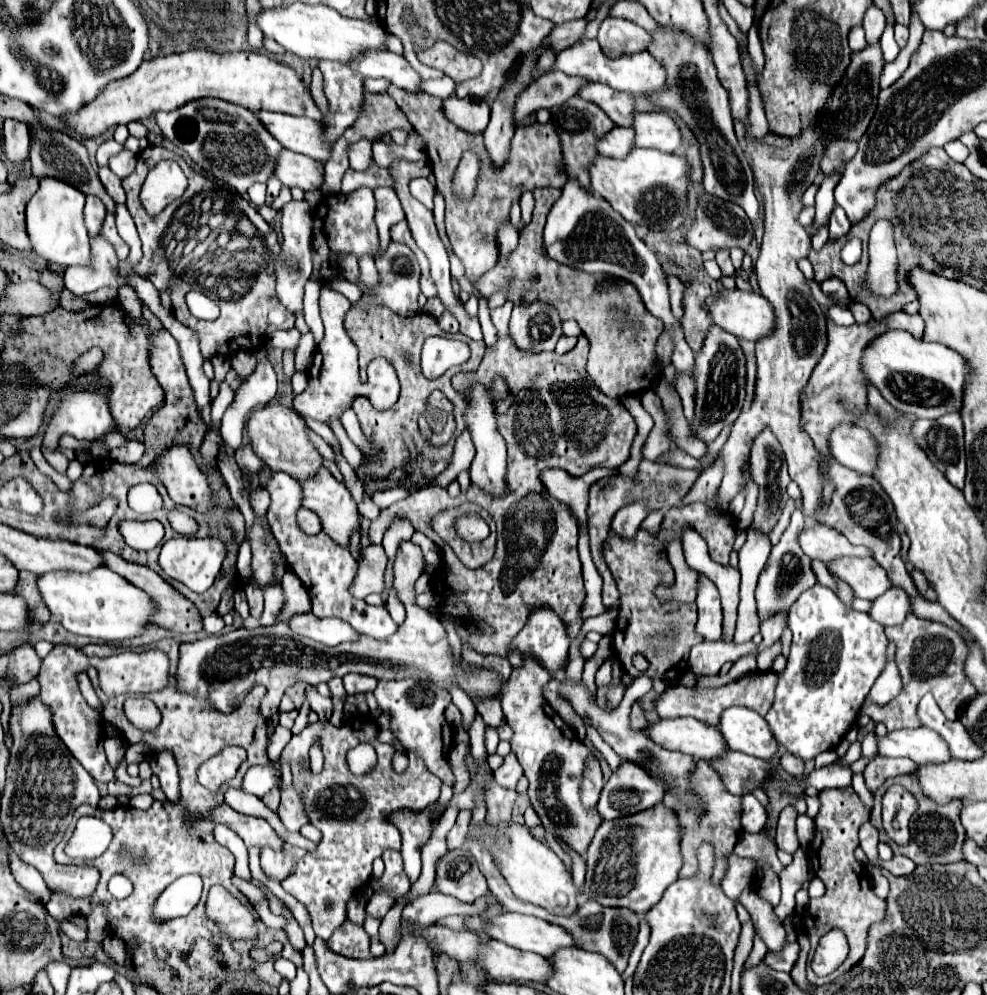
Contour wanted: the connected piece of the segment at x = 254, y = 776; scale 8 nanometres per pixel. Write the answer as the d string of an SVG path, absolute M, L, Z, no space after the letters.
M252 766L242 782L242 790L250 792L254 796L268 794L276 784L280 782L280 776L270 766Z

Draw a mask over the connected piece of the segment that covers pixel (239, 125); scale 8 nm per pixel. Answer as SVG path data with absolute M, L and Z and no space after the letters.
M192 100L170 114L158 112L156 120L162 134L182 148L196 166L200 166L208 176L224 180L240 196L244 196L254 182L266 182L274 174L276 156L282 152L282 144L268 134L268 130L254 120L246 108L226 100Z

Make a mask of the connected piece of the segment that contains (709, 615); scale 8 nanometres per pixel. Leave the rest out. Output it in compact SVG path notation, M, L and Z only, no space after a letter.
M704 576L700 578L696 604L698 604L696 634L702 636L704 642L718 642L722 636L723 621L720 596L716 592L716 586Z

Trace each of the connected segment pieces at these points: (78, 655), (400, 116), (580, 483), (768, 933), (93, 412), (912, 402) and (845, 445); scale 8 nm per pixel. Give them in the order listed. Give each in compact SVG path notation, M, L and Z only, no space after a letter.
M54 646L52 652L44 658L42 670L40 670L40 682L42 682L42 702L52 708L52 724L56 728L56 734L66 744L66 748L72 752L72 756L90 772L90 776L98 782L112 782L114 770L106 760L102 742L104 742L104 730L102 720L96 710L92 710L86 700L82 698L76 682L76 674L80 670L86 670L92 666L92 658L84 656L78 648L72 646Z
M366 92L364 98L362 98L360 116L342 134L344 136L344 144L346 144L344 148L348 150L348 146L358 142L360 138L376 140L378 134L382 134L386 130L398 130L398 128L406 130L406 132L414 130L410 120L404 116L404 112L400 112L398 104L390 96Z
M546 468L540 474L540 482L548 490L548 494L552 494L556 500L564 502L572 510L578 526L588 530L588 514L586 514L588 488L590 488L592 482L596 482L596 480L600 480L604 476L610 476L610 474L612 474L612 470L592 468L586 476L574 478L562 468Z
M744 888L738 902L750 912L756 936L764 940L768 950L780 950L786 938L786 930L782 922L776 918L774 906L762 900L760 896L750 896L750 888Z
M64 388L60 394L60 404L56 406L50 424L45 430L43 445L51 449L58 448L58 442L64 434L74 436L76 440L96 440L100 438L112 424L110 406L108 406L108 390L72 390Z
M892 330L872 340L864 350L862 368L896 410L916 418L940 418L948 412L960 412L964 384L970 372L970 364L956 350L916 340L904 330Z
M842 424L830 436L832 456L846 468L872 476L876 470L876 440L862 426Z

